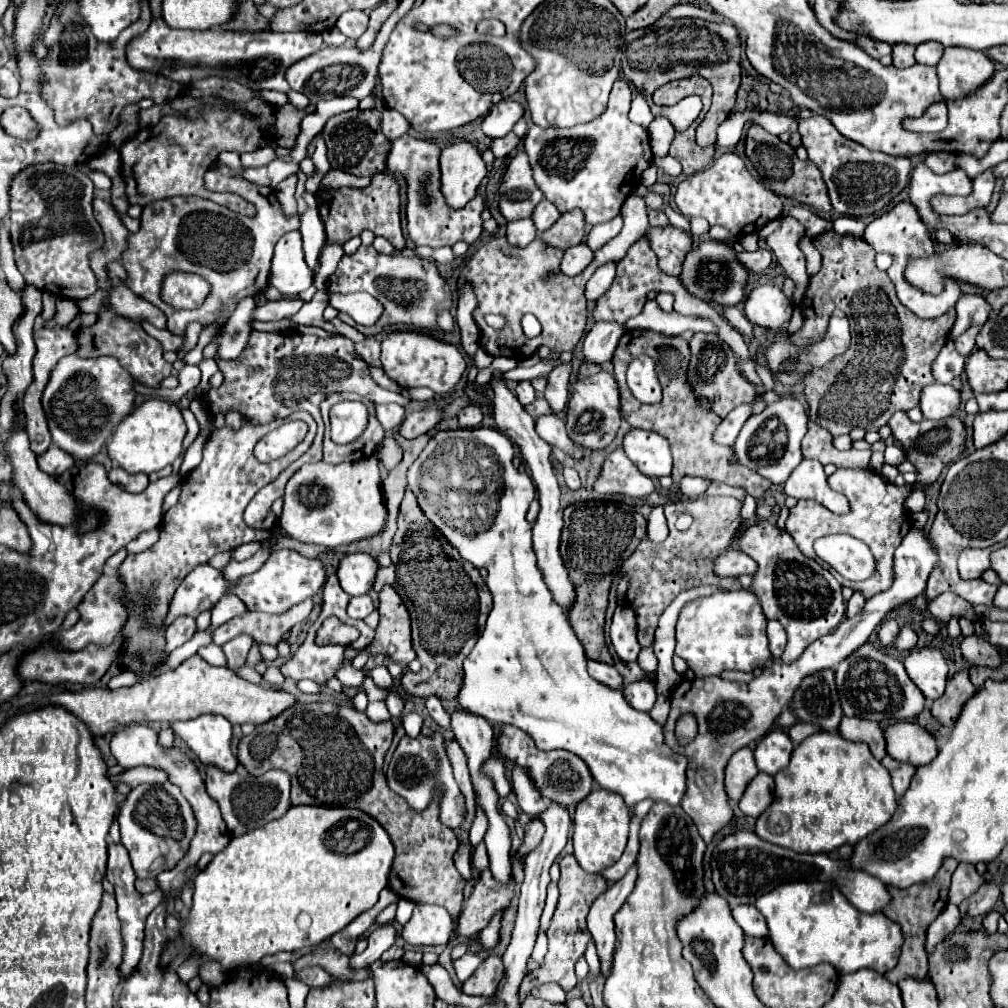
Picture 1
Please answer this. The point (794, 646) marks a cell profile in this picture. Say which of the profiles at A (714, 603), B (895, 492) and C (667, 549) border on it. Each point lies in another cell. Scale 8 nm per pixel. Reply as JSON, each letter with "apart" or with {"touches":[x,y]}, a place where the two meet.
{"A":{"touches":[759,602]},"B":{"touches":[801,551]},"C":{"touches":[737,534]}}

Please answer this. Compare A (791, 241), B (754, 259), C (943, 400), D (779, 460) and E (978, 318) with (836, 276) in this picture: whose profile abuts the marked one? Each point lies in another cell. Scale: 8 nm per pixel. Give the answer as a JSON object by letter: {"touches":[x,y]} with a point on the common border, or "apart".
{"A":{"touches":[805,291]},"B":"apart","C":{"touches":[922,390]},"D":{"touches":[806,408]},"E":{"touches":[953,323]}}

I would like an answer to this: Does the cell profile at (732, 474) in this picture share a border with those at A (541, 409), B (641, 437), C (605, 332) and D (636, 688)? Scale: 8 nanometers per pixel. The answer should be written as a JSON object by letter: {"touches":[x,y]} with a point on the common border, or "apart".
{"A":"apart","B":{"touches":[662,437]},"C":{"touches":[617,344]},"D":"apart"}

